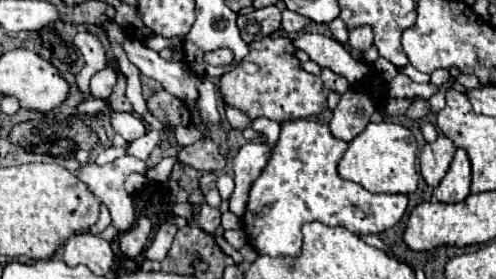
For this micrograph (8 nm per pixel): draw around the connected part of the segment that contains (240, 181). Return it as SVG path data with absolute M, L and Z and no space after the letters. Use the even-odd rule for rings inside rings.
M249 141L239 147L233 157L233 171L235 171L235 191L229 199L229 211L237 217L245 213L249 187L265 169L265 161L269 161L269 147L265 143Z

